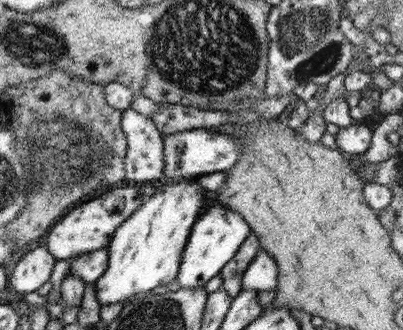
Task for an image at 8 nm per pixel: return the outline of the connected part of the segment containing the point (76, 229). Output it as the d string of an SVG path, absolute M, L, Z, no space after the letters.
M126 183L116 185L99 196L89 199L72 208L67 215L58 220L49 229L45 244L47 251L55 260L73 258L83 253L106 248L115 229L119 227L145 201L146 196L140 193L139 186L130 187Z

